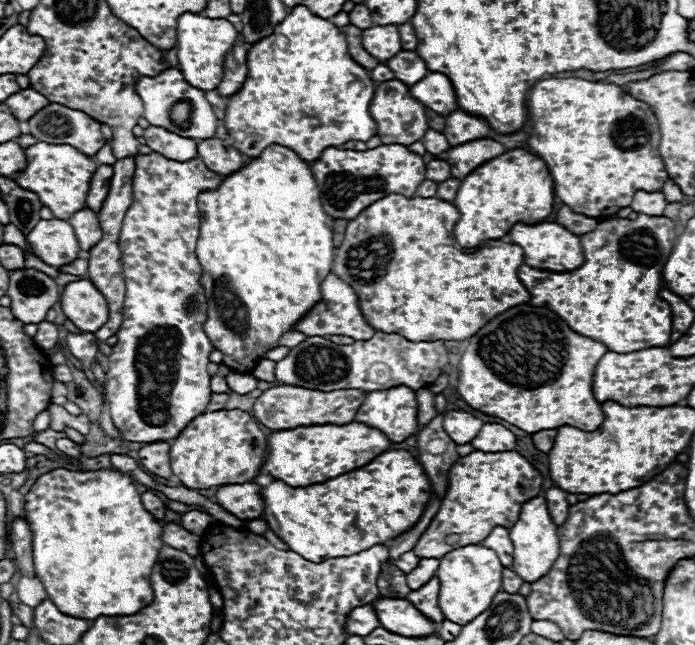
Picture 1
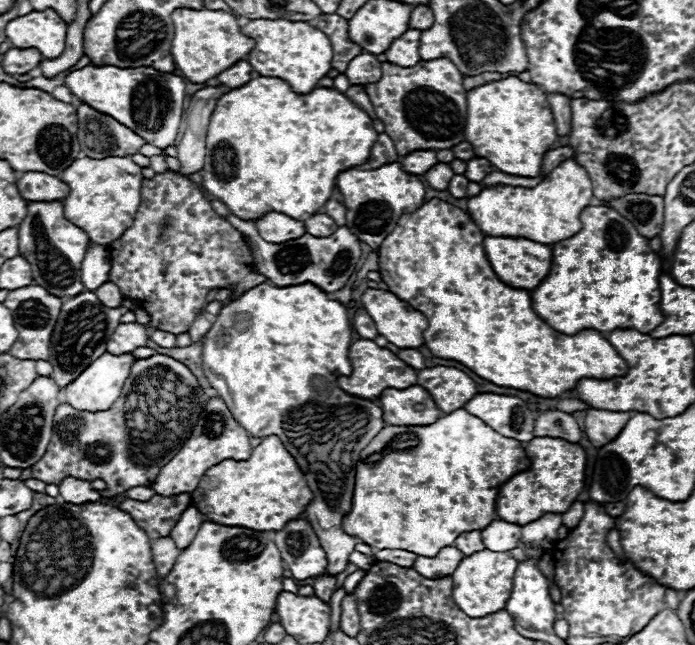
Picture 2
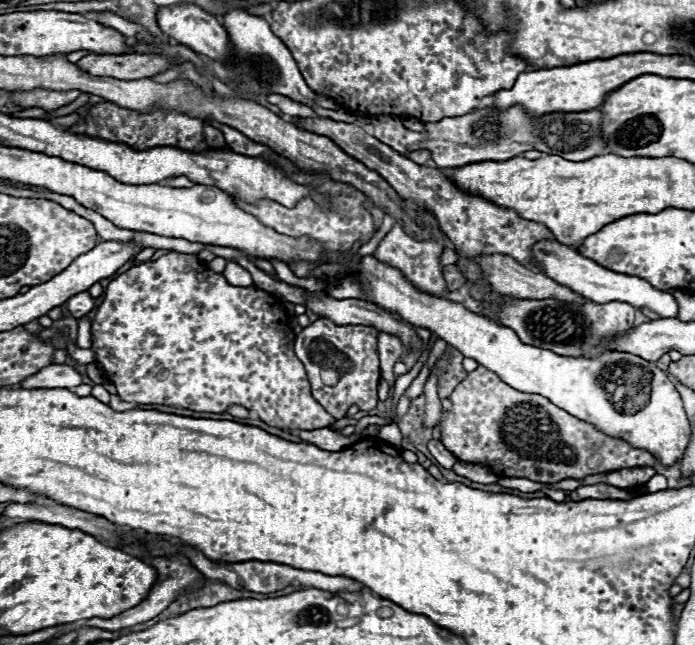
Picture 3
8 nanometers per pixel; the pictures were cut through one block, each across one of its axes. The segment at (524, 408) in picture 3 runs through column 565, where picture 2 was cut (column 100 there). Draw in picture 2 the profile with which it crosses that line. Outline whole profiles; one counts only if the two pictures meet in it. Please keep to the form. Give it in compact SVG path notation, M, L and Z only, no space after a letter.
M164 354L136 360L116 404L108 412L80 412L70 404L56 408L52 444L32 466L32 478L46 484L60 484L66 476L90 482L104 480L108 484L106 496L136 486L152 486L160 468L192 436L208 400L210 396L204 394L196 376L182 362Z

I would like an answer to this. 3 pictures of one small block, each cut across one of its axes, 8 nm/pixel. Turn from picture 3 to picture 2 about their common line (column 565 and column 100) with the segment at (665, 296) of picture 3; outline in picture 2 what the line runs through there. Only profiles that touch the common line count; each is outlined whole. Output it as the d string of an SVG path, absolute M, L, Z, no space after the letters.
M90 244L88 252L84 254L84 264L80 268L82 284L86 290L96 290L104 282L108 282L110 272L110 252L106 246Z

